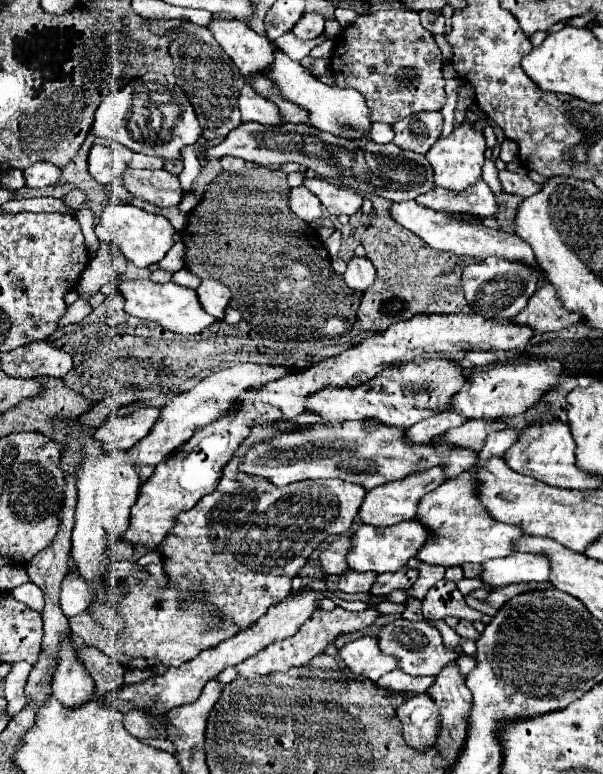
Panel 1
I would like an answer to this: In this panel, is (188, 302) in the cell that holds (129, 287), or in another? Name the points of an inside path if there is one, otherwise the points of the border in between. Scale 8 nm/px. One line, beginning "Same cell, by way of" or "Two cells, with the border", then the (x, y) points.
Same cell, by way of (139, 289), (174, 306)

